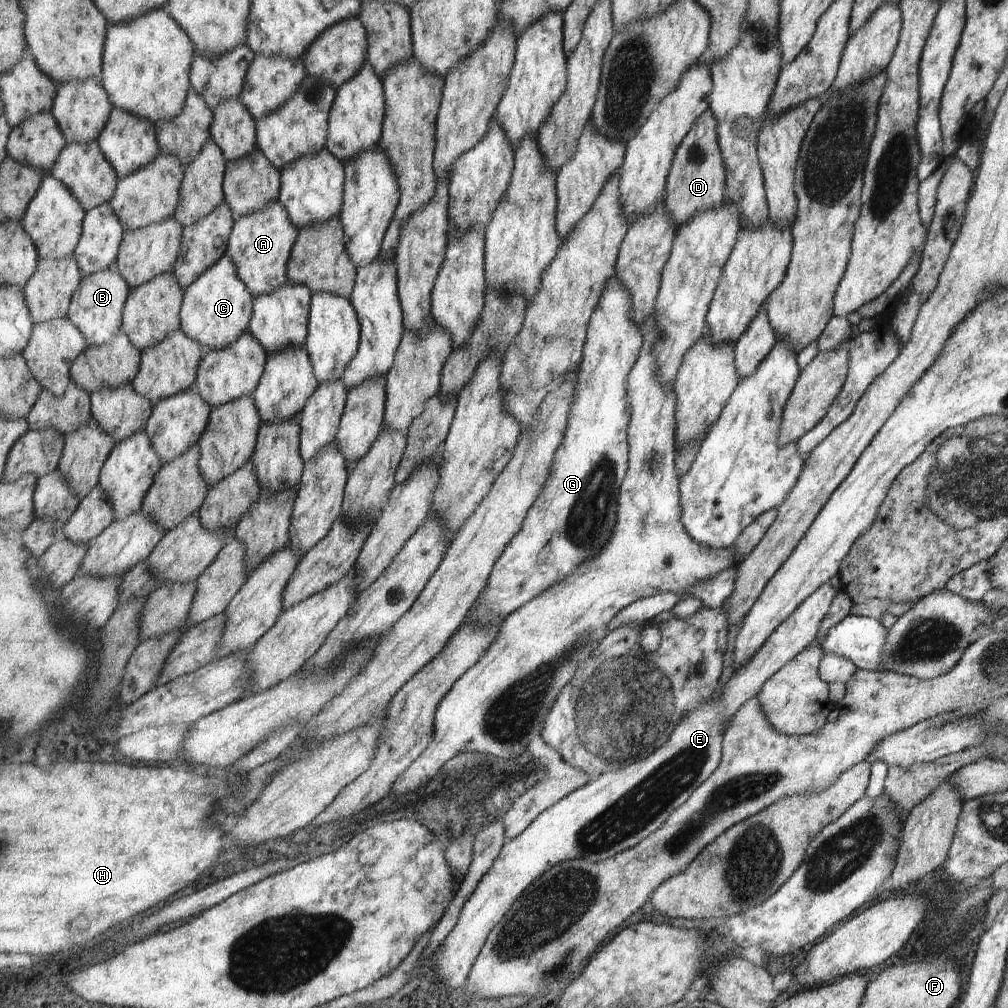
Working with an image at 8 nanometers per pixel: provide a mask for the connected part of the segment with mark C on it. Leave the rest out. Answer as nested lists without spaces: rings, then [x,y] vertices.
[[[225,254],[215,266],[201,274],[184,292],[182,303],[181,330],[201,344],[205,351],[225,350],[239,342],[250,329],[254,314],[254,294],[247,283],[239,278],[238,266]]]

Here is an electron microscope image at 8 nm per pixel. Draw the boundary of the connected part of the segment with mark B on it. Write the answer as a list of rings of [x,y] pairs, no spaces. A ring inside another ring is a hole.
[[[117,262],[109,270],[98,272],[83,278],[78,292],[74,294],[70,304],[68,317],[83,331],[87,338],[88,348],[91,346],[107,346],[122,328],[123,313],[126,309],[127,299],[130,297],[129,284],[123,278]]]

